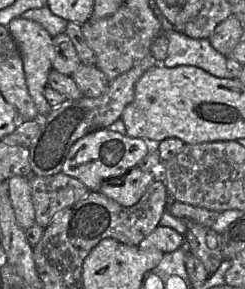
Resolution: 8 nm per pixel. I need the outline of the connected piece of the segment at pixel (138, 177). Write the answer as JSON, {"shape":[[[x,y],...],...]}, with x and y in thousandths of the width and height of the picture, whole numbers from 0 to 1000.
{"shape":[[[551,574],[498,616],[424,626],[404,664],[502,713],[543,713],[571,692],[604,644],[645,616],[641,595],[588,592]]]}

